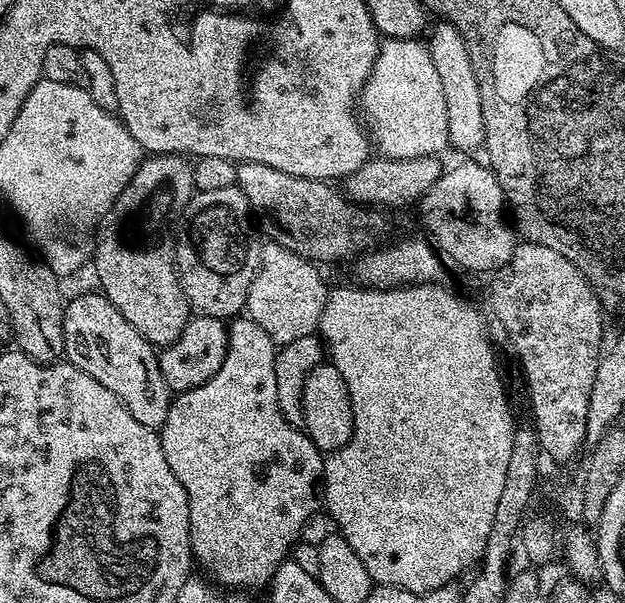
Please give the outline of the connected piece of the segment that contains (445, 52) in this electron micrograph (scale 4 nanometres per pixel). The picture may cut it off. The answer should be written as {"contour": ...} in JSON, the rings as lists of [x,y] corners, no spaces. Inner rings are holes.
{"contour":[[[435,21],[429,27],[428,49],[432,56],[432,64],[436,64],[436,73],[440,76],[440,84],[444,88],[444,108],[448,112],[448,143],[458,150],[474,150],[486,140],[484,116],[480,104],[480,84],[476,84],[476,72],[472,72],[472,60],[468,56],[468,48],[456,32],[451,22]]]}

